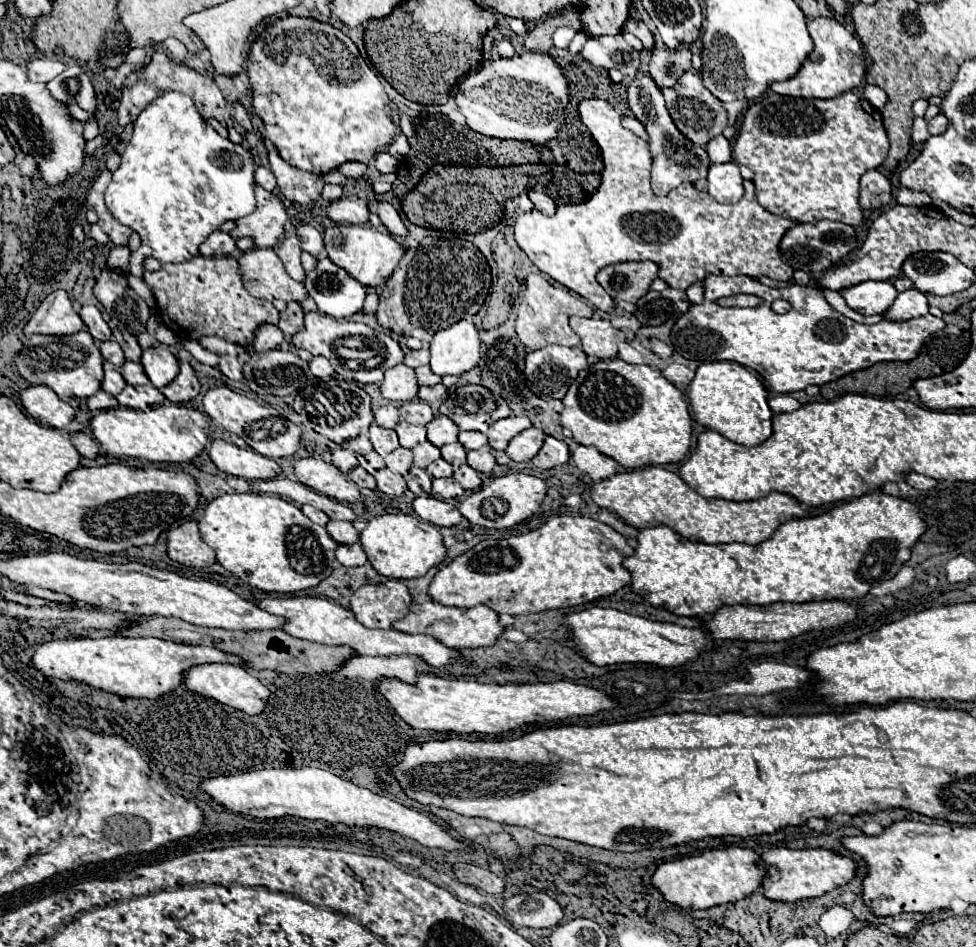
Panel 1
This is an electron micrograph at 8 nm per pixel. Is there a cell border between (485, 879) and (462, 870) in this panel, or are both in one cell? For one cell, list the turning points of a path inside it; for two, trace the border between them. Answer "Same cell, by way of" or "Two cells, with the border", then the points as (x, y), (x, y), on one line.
Same cell, by way of (474, 873)

